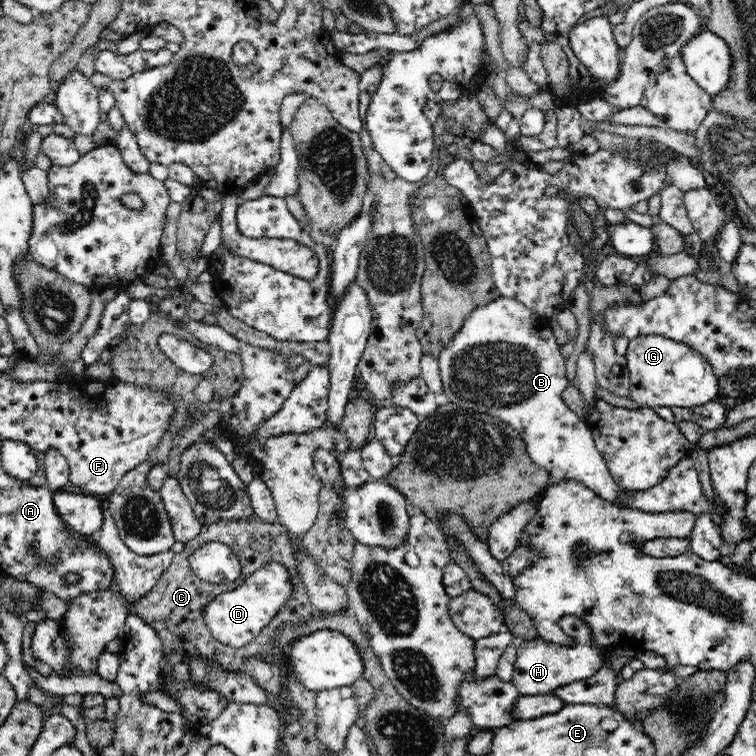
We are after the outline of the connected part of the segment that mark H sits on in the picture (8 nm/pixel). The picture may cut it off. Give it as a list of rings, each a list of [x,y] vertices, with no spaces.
[[[567,614],[559,620],[560,628],[573,638],[572,647],[564,647],[548,642],[538,636],[532,640],[526,639],[517,642],[517,656],[514,663],[514,676],[512,682],[521,695],[550,694],[561,686],[571,682],[590,678],[600,670],[604,663],[603,652],[594,647],[592,631],[580,617]]]

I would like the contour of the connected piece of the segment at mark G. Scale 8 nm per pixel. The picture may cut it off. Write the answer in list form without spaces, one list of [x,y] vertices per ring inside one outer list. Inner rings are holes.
[[[640,336],[629,341],[625,354],[631,390],[629,398],[640,408],[690,408],[719,401],[718,379],[711,364],[692,347],[664,336]]]

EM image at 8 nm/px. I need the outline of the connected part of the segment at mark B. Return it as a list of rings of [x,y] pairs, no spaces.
[[[504,296],[473,311],[464,320],[462,328],[452,336],[452,341],[443,346],[437,358],[444,394],[457,406],[489,414],[509,424],[525,440],[532,462],[550,473],[548,485],[562,479],[578,480],[600,498],[620,504],[622,489],[612,478],[604,454],[596,448],[589,426],[562,401],[562,393],[569,380],[561,348],[549,326],[550,319],[535,314],[518,300]]]

